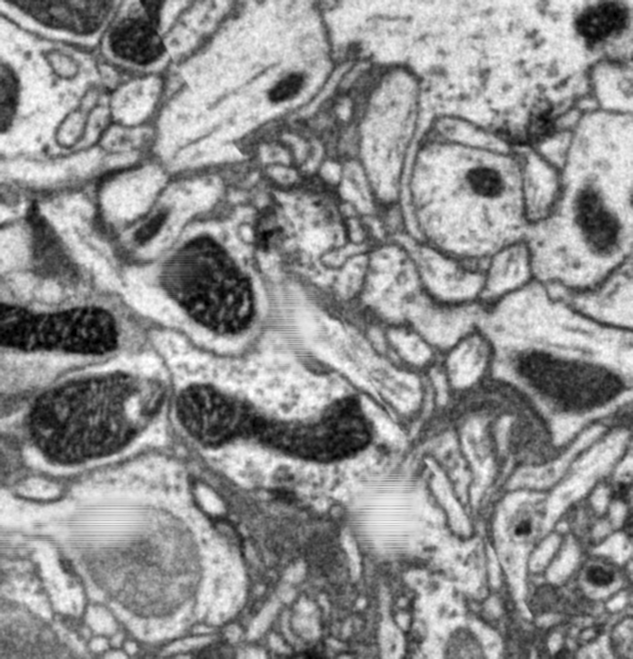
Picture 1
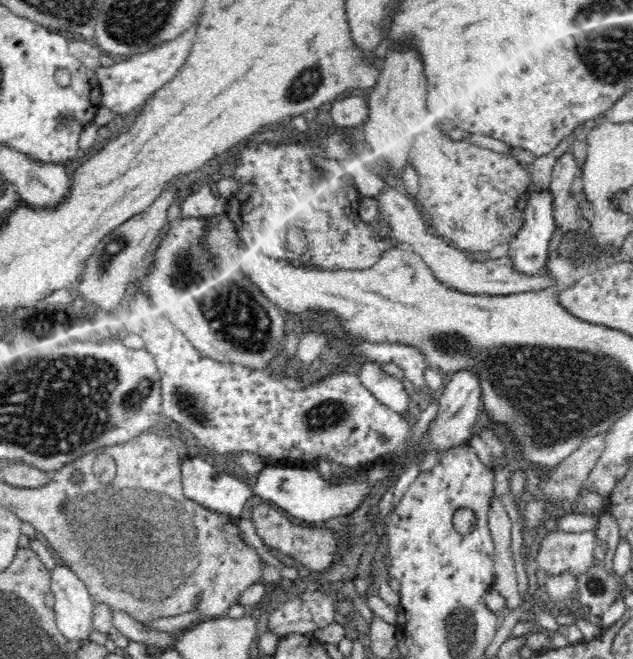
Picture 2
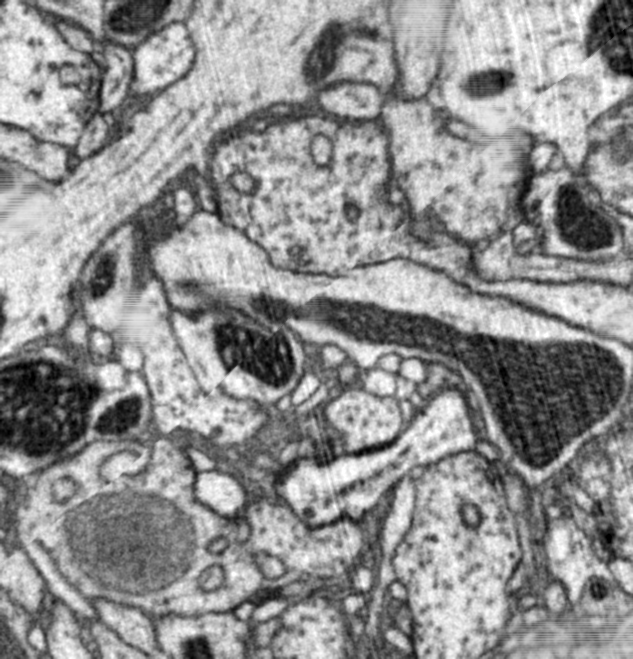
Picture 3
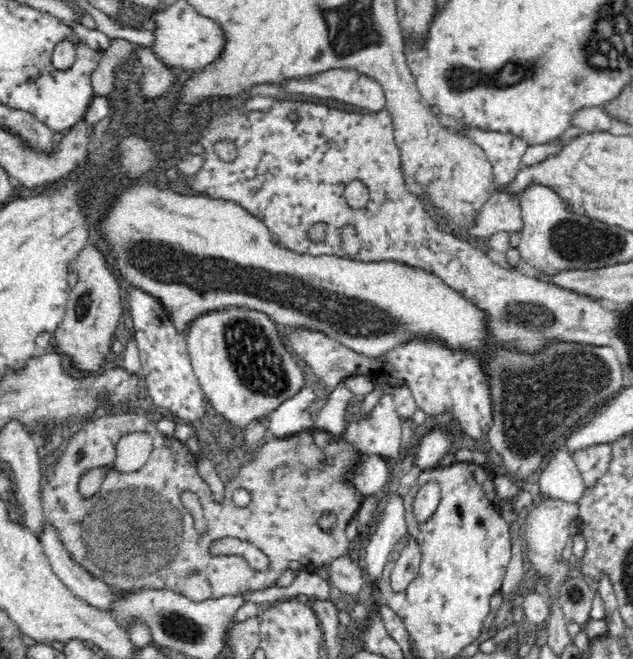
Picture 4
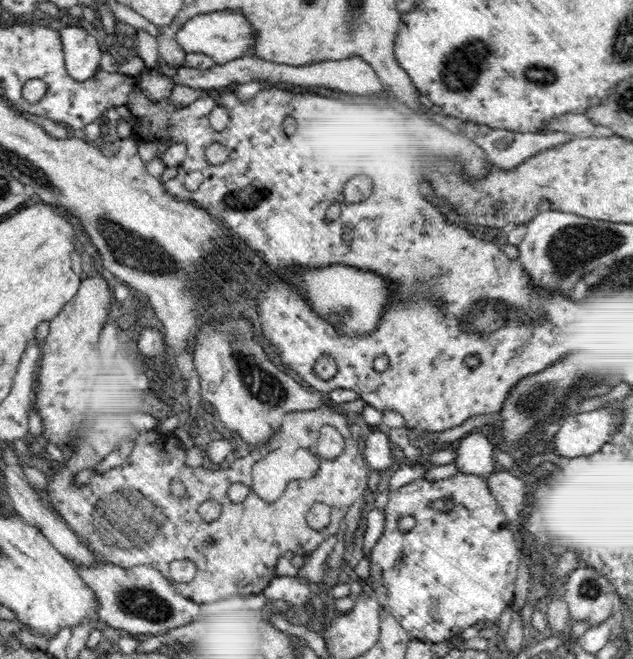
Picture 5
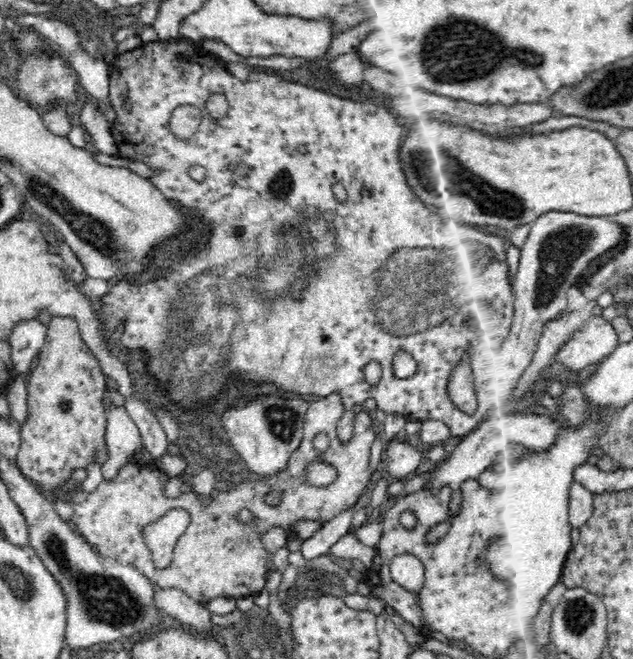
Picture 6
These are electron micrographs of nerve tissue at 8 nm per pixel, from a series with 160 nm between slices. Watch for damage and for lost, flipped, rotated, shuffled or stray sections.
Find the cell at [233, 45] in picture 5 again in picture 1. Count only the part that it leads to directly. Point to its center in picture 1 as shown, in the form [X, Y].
[135, 103]

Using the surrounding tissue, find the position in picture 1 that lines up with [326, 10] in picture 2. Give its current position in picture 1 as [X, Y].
[324, 0]

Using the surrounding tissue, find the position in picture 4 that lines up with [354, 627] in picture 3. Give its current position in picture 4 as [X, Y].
[339, 629]

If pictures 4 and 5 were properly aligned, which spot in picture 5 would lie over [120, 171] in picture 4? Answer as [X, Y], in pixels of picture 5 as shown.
[128, 177]

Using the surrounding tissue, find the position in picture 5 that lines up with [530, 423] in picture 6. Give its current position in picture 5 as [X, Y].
[530, 427]

